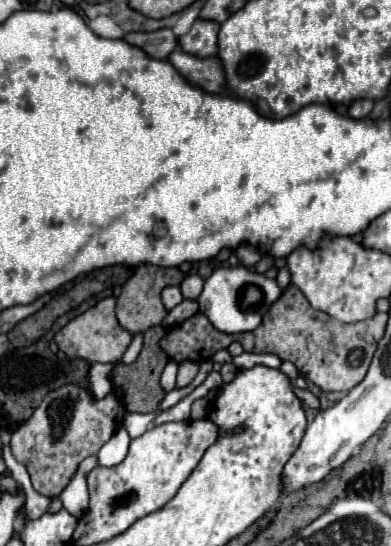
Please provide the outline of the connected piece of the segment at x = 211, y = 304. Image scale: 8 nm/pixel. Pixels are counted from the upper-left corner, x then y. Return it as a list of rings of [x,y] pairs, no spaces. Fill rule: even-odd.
[[[227,267],[227,269],[215,269],[213,275],[205,281],[203,293],[199,295],[199,311],[209,317],[209,321],[223,333],[245,333],[253,331],[263,315],[269,311],[269,307],[281,297],[281,287],[267,279],[265,275],[253,273],[245,267]]]

